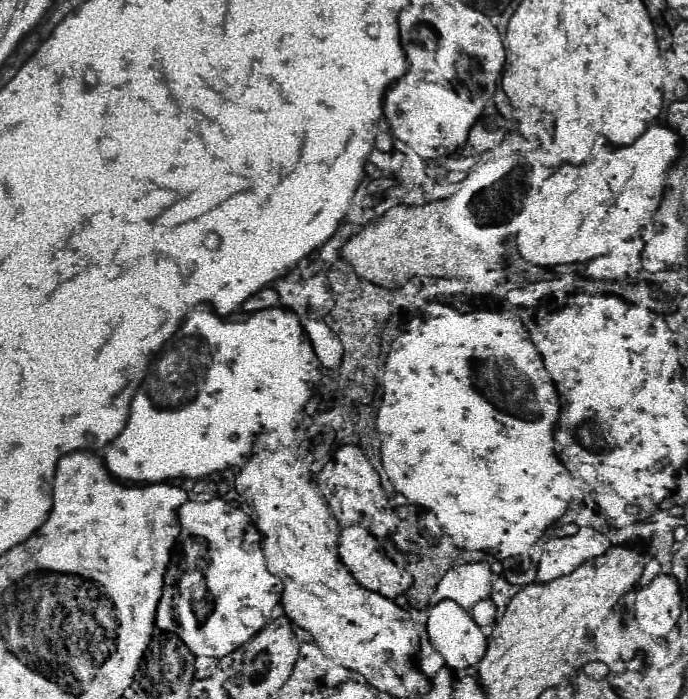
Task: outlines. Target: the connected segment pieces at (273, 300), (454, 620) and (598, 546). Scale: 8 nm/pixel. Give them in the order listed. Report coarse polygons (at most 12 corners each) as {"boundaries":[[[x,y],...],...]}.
{"boundaries":[[[262,288],[244,304],[244,312],[254,312],[278,304],[274,288]],[[452,600],[426,618],[434,652],[450,668],[482,658],[486,638]],[[590,528],[546,542],[538,580],[550,582],[604,554],[608,538]]]}

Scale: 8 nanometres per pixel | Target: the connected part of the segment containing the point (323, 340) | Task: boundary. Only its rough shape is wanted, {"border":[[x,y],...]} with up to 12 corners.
{"border":[[318,320],[306,322],[314,354],[326,368],[342,358],[340,338]]}

